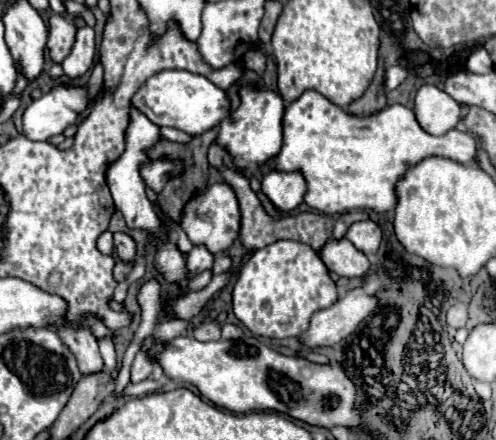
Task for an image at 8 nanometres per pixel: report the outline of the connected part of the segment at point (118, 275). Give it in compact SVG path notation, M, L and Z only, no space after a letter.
M116 258L116 266L114 266L114 280L116 280L116 282L126 280L126 276L130 274L132 268L134 268L134 262L128 264L128 262L122 262L120 258Z

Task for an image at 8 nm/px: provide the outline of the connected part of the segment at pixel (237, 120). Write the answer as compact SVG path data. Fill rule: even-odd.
M254 84L240 86L238 94L240 94L240 106L232 112L232 116L228 116L228 120L222 122L216 142L226 146L226 150L234 156L234 164L238 168L258 166L274 158L282 148L284 102L278 92L256 88Z

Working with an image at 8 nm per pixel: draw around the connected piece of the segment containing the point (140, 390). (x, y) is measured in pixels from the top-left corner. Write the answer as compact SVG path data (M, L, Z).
M144 380L144 382L140 382L140 384L128 384L120 394L122 396L144 396L144 394L148 394L148 392L154 392L156 388L160 388L160 384L158 382L154 382L154 380Z

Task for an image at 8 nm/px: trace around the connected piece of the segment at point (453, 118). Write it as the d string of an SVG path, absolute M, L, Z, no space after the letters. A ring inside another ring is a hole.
M424 84L416 94L414 112L418 124L428 134L446 134L448 130L456 128L460 122L460 104L452 100L444 90Z

